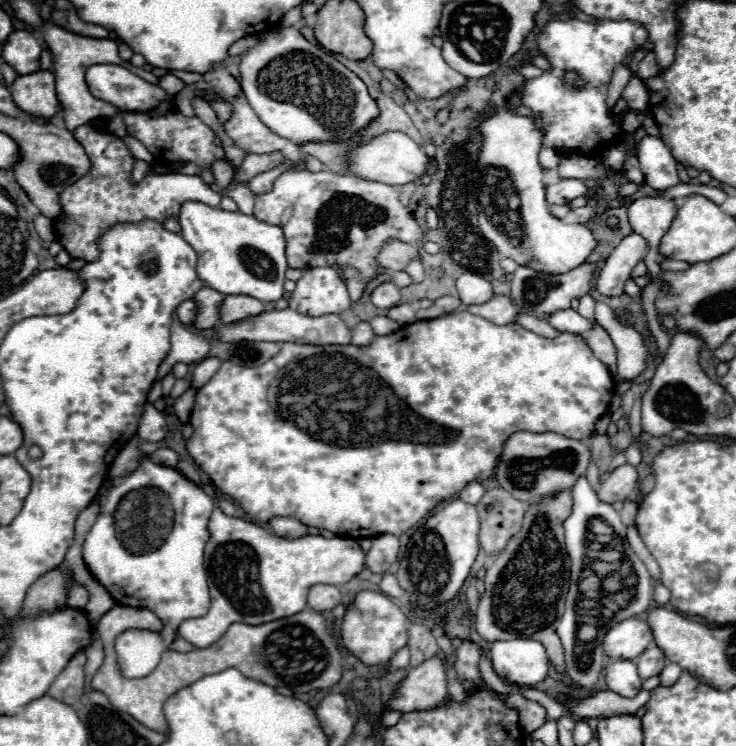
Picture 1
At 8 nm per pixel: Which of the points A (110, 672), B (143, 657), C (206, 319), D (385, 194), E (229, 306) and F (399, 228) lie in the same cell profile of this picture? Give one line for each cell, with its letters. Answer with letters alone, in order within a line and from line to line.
A
B
C
D F
E

